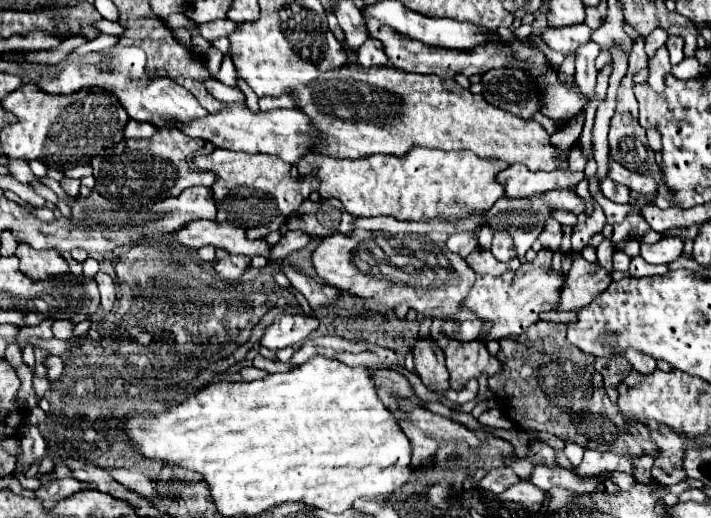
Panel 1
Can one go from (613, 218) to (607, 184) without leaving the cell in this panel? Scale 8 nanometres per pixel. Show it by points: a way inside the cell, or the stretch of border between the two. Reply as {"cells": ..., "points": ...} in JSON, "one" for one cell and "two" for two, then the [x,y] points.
{"cells":"two","points":[[600,191],[606,198],[608,198],[608,200],[611,200],[612,202],[618,204],[631,203]]}

